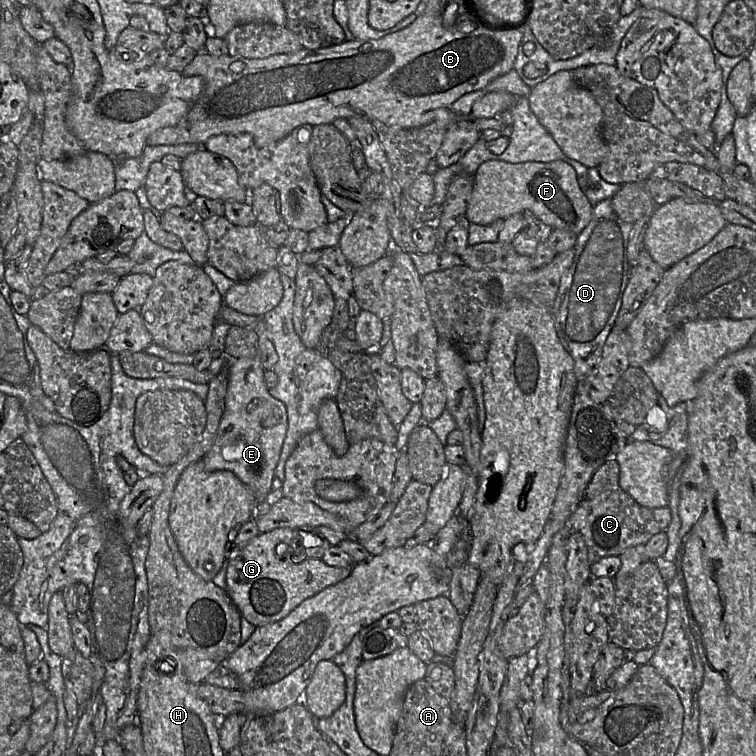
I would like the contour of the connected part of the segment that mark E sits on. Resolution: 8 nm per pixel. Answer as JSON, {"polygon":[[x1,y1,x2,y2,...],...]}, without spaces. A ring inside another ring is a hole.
{"polygon":[[259,356,232,361,226,366,228,387,224,414,211,449,202,458,206,471,228,470,248,486,257,501,272,490,275,469,288,428,287,408,273,398,264,380]]}

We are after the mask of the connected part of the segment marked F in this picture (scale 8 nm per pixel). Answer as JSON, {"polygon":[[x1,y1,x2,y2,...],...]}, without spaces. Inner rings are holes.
{"polygon":[[488,160,478,167,473,177,473,190,465,214,470,223,485,226,498,219,504,220,513,214,529,210,552,229,568,230,578,236,592,219,593,206,578,184,575,169,562,160,516,164,500,160]]}

